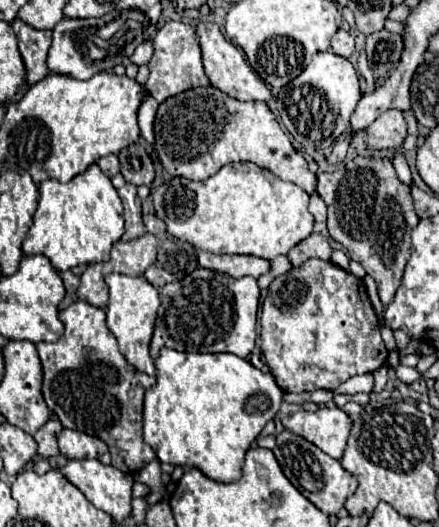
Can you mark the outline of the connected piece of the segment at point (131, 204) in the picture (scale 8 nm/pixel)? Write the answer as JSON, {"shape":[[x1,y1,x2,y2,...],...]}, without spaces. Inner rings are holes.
{"shape":[[126,183,117,191,124,208,125,232,121,241,127,242,147,232,142,220,142,203,137,194,137,187,131,183]]}

